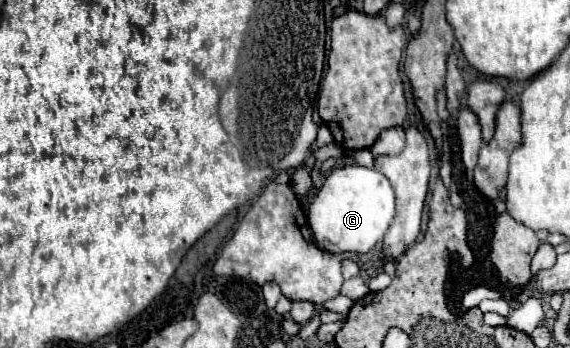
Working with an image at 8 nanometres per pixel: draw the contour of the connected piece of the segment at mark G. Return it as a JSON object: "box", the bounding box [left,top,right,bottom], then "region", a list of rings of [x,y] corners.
{"box":[309,165,395,253],"region":[[[345,165],[331,171],[309,207],[309,227],[315,243],[333,253],[369,253],[383,241],[395,215],[393,187],[383,173],[361,165]]]}

